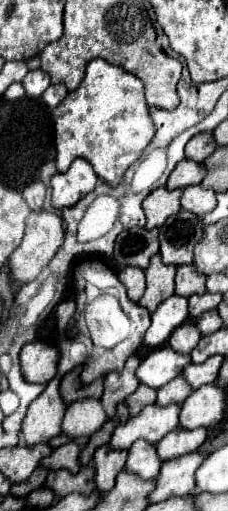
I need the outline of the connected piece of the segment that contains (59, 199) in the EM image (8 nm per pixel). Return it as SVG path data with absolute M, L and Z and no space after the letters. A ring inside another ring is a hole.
M83 158L73 160L69 170L65 174L55 174L51 178L53 188L53 208L61 210L67 206L77 204L83 196L95 190L97 186L97 174L93 172L91 164Z

